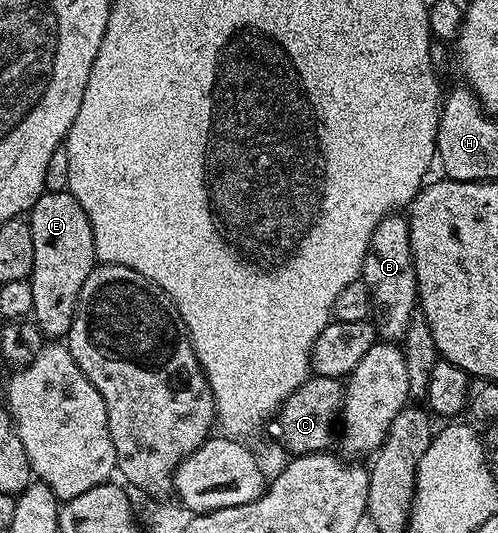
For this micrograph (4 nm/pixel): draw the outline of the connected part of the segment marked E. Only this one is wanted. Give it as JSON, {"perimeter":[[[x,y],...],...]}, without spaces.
{"perimeter":[[[45,192],[29,212],[33,232],[33,272],[29,279],[33,288],[34,321],[51,340],[59,340],[71,330],[75,305],[89,272],[97,265],[93,228],[89,216],[70,192]]]}

